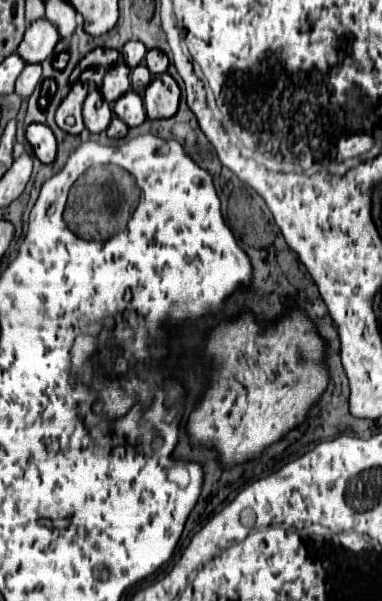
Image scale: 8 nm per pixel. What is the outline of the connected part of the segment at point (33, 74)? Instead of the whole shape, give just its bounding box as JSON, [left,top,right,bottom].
[16,65,42,99]

